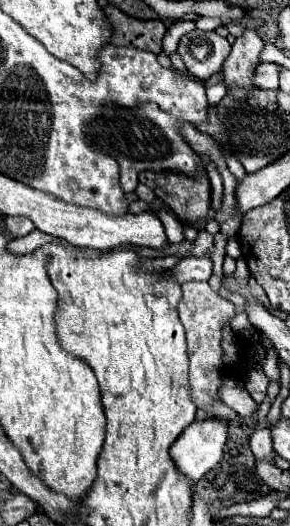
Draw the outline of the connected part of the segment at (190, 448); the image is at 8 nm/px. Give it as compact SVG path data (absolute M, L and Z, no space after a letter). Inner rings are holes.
M225 419L193 421L185 427L179 441L171 447L171 457L179 471L195 485L209 469L213 469L221 457L227 439Z

